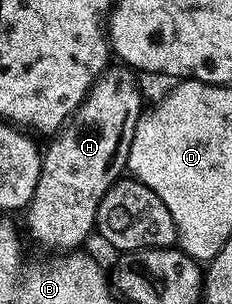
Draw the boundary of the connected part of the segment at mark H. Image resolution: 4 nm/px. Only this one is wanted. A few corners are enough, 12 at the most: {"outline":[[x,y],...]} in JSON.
{"outline":[[110,65],[48,140],[25,219],[49,253],[94,234],[143,114]]}

